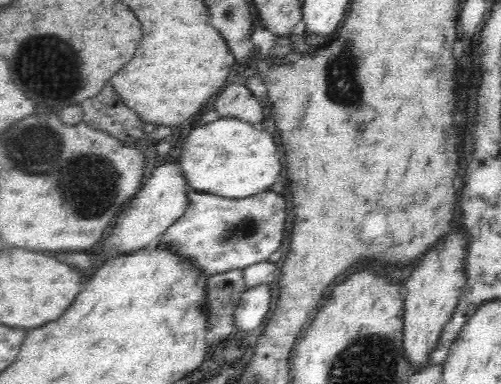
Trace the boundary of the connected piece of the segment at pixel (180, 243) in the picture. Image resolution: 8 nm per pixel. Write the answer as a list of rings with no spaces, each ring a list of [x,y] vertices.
[[[188,188],[185,200],[185,213],[162,232],[155,241],[158,243],[155,250],[173,255],[199,275],[208,278],[218,273],[242,270],[267,260],[280,247],[286,206],[284,199],[271,191],[247,199],[225,199]]]

